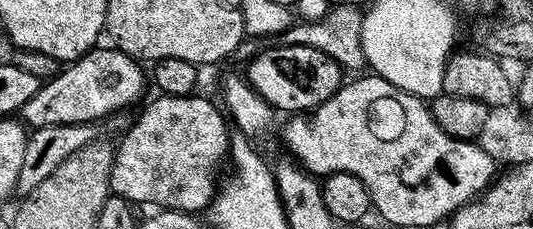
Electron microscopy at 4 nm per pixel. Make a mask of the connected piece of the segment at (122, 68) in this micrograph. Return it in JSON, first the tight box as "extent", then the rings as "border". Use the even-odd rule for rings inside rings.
{"extent":[20,46,146,129],"border":[[[95,46],[92,47],[87,53],[85,53],[82,57],[77,58],[75,62],[71,63],[70,65],[67,65],[64,69],[61,69],[59,74],[48,81],[45,81],[38,92],[34,94],[26,102],[26,104],[23,106],[22,110],[20,111],[20,118],[21,121],[24,122],[24,124],[27,127],[30,127],[31,129],[40,129],[42,127],[58,127],[58,126],[76,126],[76,125],[91,125],[94,123],[99,122],[98,120],[122,109],[128,107],[130,104],[134,103],[142,94],[144,90],[144,78],[146,82],[146,74],[144,71],[144,74],[141,69],[143,67],[139,64],[139,61],[137,59],[134,59],[130,57],[126,53],[122,53],[119,49],[117,49],[115,46],[109,46],[109,48],[102,48],[103,46]]]}

